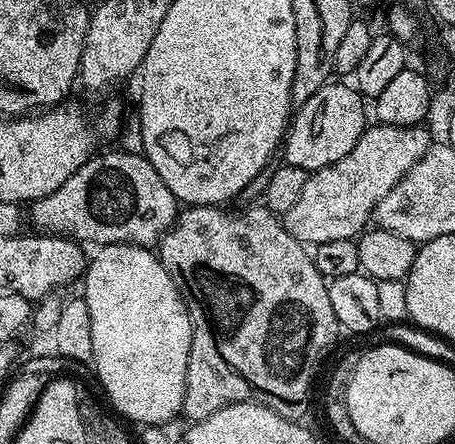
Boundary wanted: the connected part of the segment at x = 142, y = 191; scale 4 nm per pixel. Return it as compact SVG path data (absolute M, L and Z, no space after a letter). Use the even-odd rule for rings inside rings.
M114 148L108 154L96 153L57 192L36 198L29 206L29 222L47 236L66 236L80 243L96 242L96 247L125 242L133 246L154 247L164 232L175 225L181 209L180 199L165 188L157 168L142 154L129 154Z

